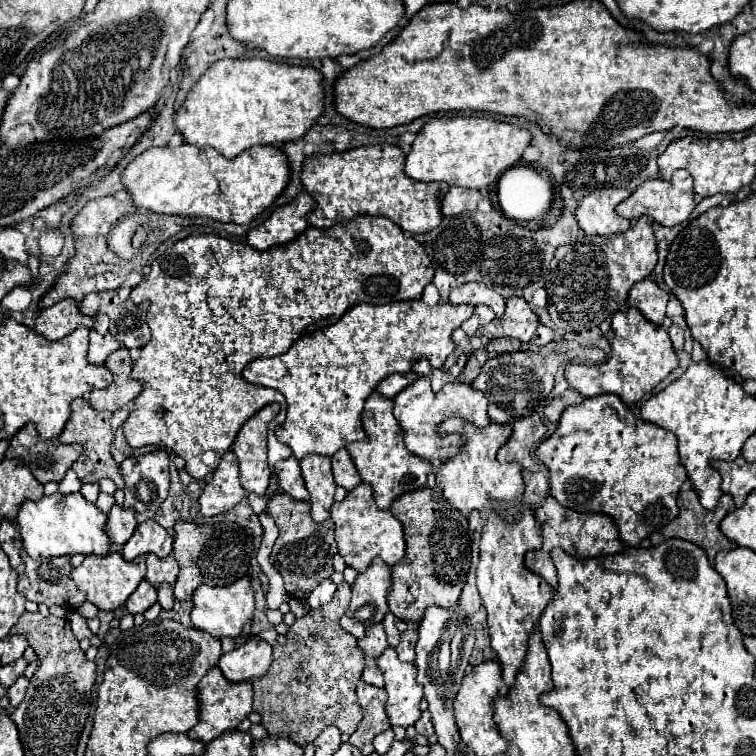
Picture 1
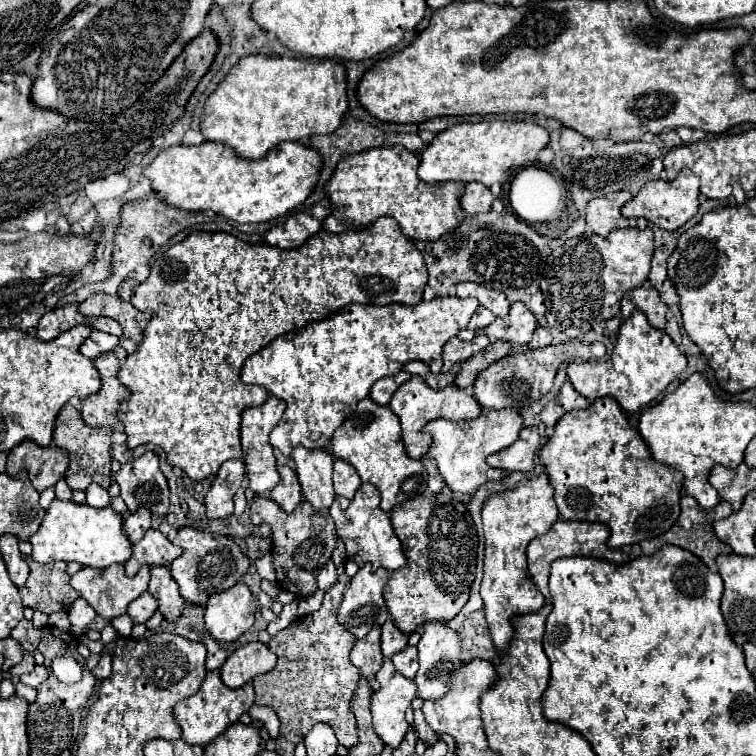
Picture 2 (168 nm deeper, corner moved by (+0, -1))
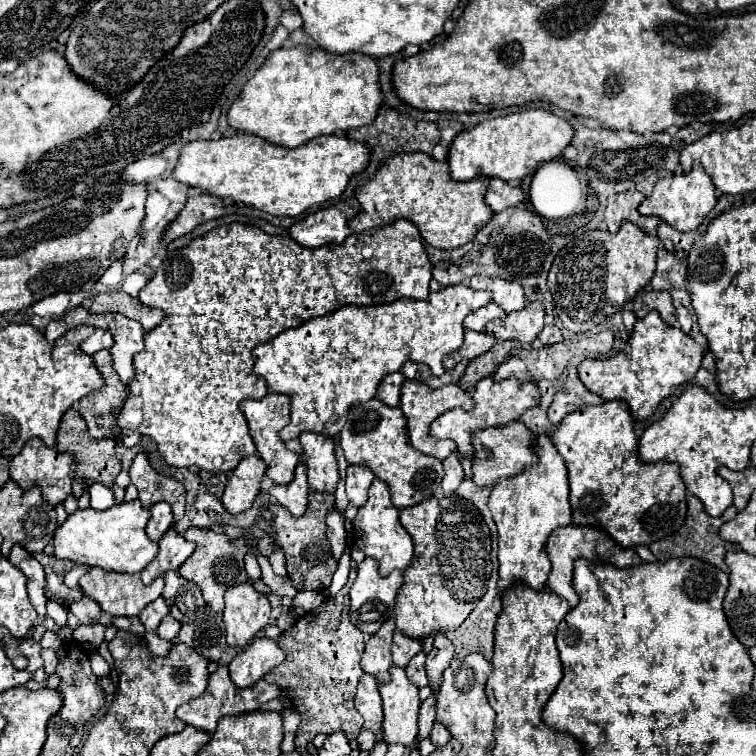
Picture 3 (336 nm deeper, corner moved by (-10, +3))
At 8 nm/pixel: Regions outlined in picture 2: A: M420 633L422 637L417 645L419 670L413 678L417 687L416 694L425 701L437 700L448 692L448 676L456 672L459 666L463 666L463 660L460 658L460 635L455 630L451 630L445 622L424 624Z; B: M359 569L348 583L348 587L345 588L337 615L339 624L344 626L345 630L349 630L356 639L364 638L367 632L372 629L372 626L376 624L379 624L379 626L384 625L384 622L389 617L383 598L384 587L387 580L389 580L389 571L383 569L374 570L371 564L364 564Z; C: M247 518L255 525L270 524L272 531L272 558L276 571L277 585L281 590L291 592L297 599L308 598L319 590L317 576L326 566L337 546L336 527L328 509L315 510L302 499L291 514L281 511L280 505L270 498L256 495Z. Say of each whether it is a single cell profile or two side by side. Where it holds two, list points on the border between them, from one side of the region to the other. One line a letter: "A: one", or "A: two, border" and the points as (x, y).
A: one
B: one
C: one

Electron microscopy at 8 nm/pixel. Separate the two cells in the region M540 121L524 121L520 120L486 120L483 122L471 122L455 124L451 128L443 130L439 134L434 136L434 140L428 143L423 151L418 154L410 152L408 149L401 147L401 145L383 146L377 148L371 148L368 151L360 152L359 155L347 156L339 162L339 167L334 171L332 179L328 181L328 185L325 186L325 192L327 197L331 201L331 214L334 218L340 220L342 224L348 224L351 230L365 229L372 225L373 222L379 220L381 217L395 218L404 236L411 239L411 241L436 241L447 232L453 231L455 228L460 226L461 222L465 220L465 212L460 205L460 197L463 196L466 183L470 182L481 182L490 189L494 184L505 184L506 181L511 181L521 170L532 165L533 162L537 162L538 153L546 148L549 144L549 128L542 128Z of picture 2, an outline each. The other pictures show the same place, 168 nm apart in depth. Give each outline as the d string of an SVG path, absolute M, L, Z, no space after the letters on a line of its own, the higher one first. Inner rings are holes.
M486 120L483 122L471 122L455 124L451 128L443 130L434 136L434 140L428 143L420 152L420 165L418 177L427 184L447 183L458 181L464 183L481 182L490 189L494 184L505 184L511 181L521 170L537 162L538 153L549 144L549 128L542 128L540 121L520 120Z
M401 145L371 148L359 155L347 156L339 162L332 179L325 186L327 197L331 201L331 214L342 224L348 224L351 230L365 229L381 217L395 218L404 236L411 241L436 241L447 232L453 231L465 220L465 212L460 205L466 183L451 181L447 183L427 184L418 177L420 156Z

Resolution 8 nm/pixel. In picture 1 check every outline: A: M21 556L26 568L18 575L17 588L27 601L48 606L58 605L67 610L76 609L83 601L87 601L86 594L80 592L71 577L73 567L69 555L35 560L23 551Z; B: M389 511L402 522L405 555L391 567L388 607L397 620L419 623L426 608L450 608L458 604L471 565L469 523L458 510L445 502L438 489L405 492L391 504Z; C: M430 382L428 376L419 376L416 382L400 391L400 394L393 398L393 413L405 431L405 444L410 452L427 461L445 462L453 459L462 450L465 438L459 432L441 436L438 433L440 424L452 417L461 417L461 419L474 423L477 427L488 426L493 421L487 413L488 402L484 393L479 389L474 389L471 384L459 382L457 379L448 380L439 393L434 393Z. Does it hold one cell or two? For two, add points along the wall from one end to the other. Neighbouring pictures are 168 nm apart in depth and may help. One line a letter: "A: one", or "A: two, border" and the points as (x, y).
A: one
B: one
C: one

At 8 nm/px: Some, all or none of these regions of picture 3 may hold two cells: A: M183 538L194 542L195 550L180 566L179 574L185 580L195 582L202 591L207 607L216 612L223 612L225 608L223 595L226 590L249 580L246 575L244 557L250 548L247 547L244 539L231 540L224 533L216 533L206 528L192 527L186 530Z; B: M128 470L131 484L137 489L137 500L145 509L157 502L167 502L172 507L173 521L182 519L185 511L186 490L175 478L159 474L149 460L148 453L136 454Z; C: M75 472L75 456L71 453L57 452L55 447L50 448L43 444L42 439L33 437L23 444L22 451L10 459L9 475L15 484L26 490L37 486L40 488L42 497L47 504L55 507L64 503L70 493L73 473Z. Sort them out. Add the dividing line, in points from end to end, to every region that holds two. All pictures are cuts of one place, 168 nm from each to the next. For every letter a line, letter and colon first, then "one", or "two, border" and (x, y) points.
A: one
B: one
C: one

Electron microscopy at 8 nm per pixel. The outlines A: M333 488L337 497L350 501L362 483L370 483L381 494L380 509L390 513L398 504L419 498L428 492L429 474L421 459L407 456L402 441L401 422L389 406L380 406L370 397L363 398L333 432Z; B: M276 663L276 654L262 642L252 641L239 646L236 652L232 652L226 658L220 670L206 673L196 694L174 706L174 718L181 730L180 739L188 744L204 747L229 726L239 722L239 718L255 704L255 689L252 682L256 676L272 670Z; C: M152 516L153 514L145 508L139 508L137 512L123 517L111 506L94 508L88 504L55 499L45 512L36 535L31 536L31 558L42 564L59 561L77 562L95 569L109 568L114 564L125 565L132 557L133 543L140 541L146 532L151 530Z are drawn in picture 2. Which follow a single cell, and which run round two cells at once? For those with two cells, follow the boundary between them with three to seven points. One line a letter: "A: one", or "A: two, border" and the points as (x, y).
A: two, border (335, 459), (347, 461), (354, 468), (362, 482)
B: two, border (219, 670), (219, 678), (229, 687), (236, 688), (251, 682)
C: two, border (125, 517), (122, 528), (132, 543)

